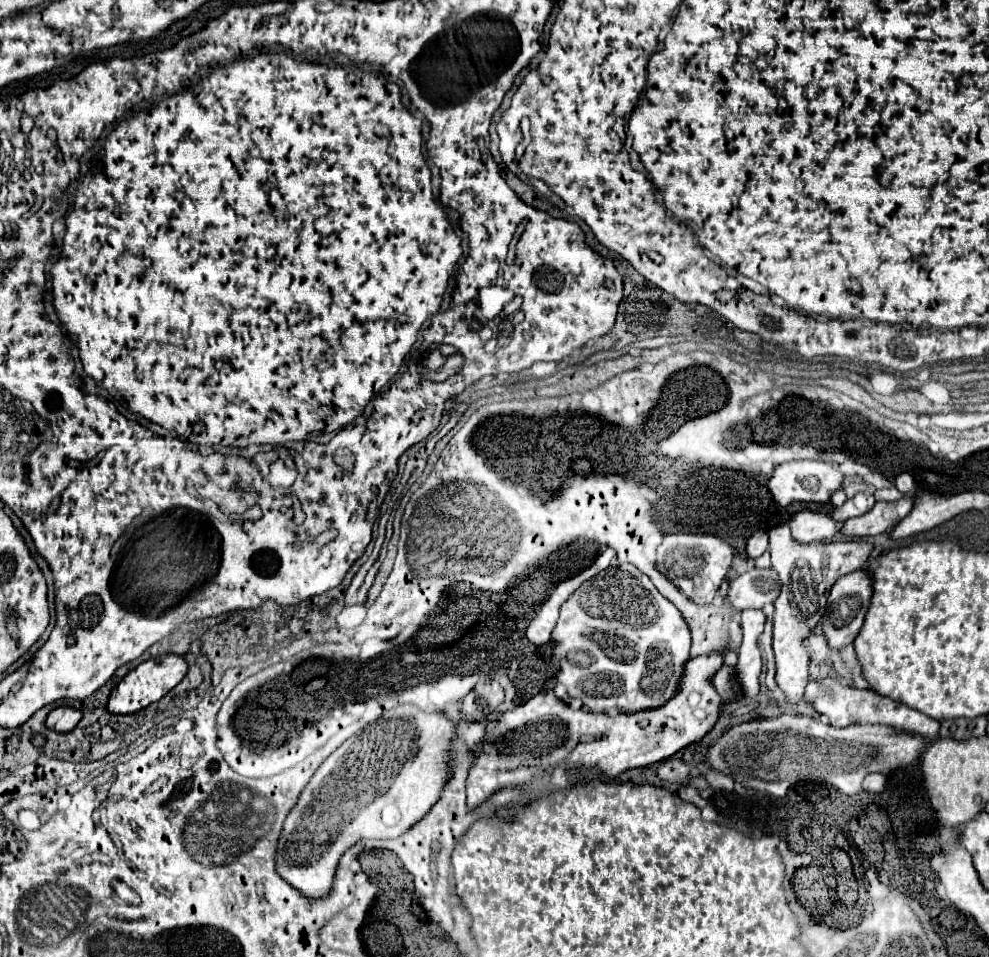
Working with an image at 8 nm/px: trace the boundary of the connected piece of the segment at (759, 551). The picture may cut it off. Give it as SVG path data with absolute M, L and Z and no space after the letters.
M757 531L749 537L749 545L747 545L747 555L751 559L763 555L767 551L767 533L765 531Z

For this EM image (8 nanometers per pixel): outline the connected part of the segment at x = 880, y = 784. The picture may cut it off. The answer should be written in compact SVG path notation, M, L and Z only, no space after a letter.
M871 773L871 779L863 781L863 789L871 793L883 793L885 785L887 785L887 777L881 773Z

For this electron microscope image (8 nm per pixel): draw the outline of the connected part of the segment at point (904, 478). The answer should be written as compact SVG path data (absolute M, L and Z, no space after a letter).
M901 473L901 475L897 477L895 485L897 485L897 489L899 489L901 493L913 493L913 491L917 489L917 487L915 487L915 481L913 481L913 477L911 477L909 473Z

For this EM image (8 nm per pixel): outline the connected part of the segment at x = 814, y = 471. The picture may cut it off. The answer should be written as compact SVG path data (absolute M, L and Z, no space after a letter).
M789 461L783 465L775 467L775 473L769 481L769 489L779 505L789 505L789 503L827 503L831 495L841 487L843 483L843 473L825 463L825 461Z

